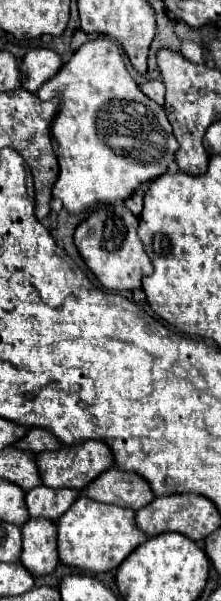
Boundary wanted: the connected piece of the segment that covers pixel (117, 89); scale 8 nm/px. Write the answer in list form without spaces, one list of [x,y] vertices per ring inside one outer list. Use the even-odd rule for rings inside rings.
[[[97,37],[93,41],[83,43],[55,79],[49,79],[39,91],[39,99],[59,99],[59,109],[53,119],[53,141],[55,153],[59,159],[59,179],[53,187],[53,197],[63,201],[63,207],[71,213],[81,213],[91,209],[95,203],[115,203],[127,199],[135,187],[147,183],[159,175],[163,175],[173,161],[179,143],[173,135],[171,123],[165,115],[165,109],[151,101],[133,81],[129,71],[125,69],[125,61],[121,57],[119,45],[111,37]]]

